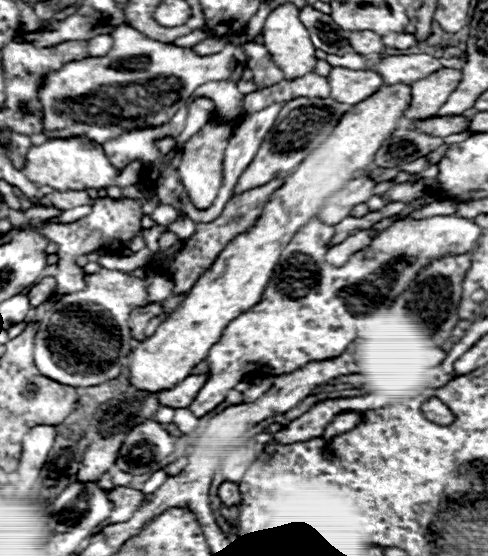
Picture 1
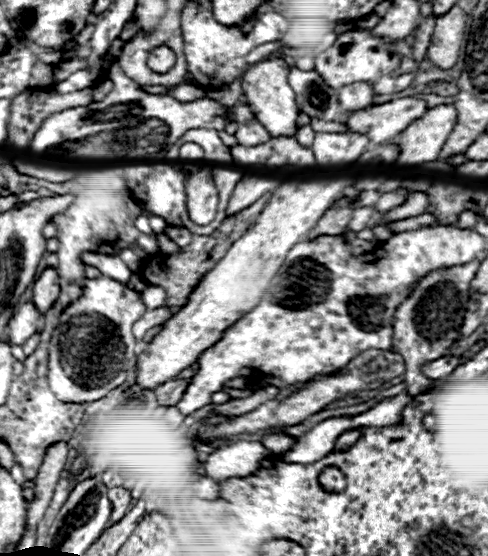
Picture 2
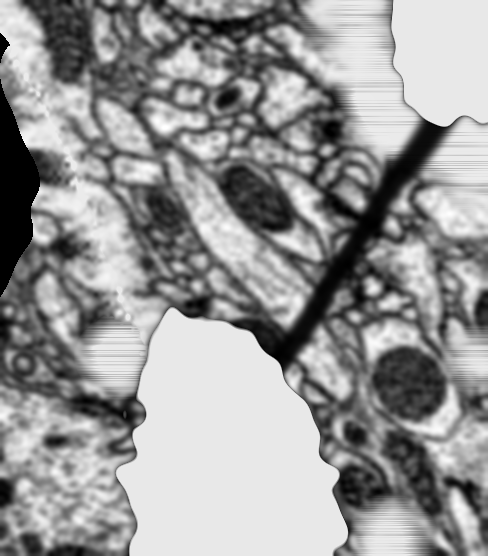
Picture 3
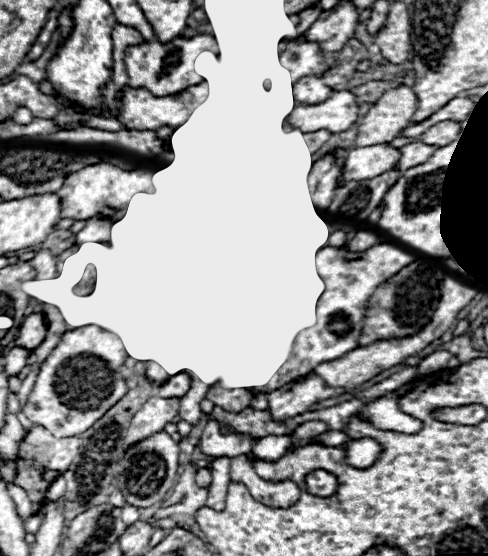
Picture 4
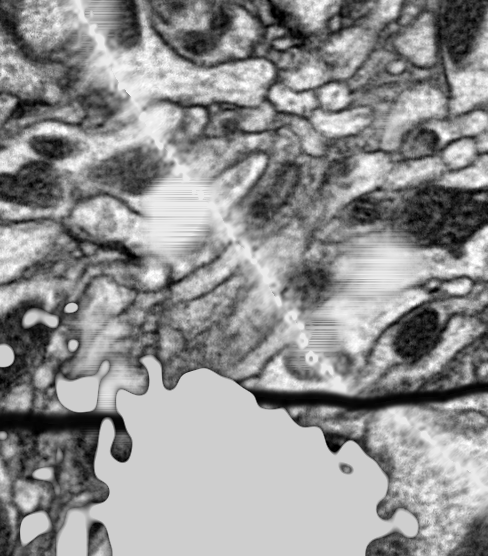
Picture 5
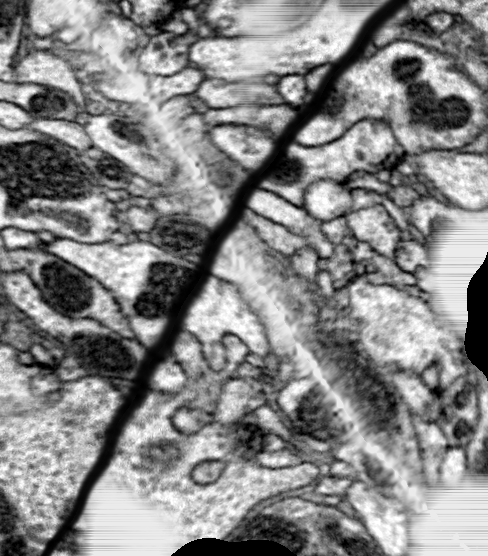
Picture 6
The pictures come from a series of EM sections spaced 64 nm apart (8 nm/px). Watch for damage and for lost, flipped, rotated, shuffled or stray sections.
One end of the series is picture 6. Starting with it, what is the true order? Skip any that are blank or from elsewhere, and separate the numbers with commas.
6, 5, 4, 3, 2, 1

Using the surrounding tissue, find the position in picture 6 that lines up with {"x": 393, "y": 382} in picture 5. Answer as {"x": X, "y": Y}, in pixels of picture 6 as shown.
{"x": 91, "y": 335}

